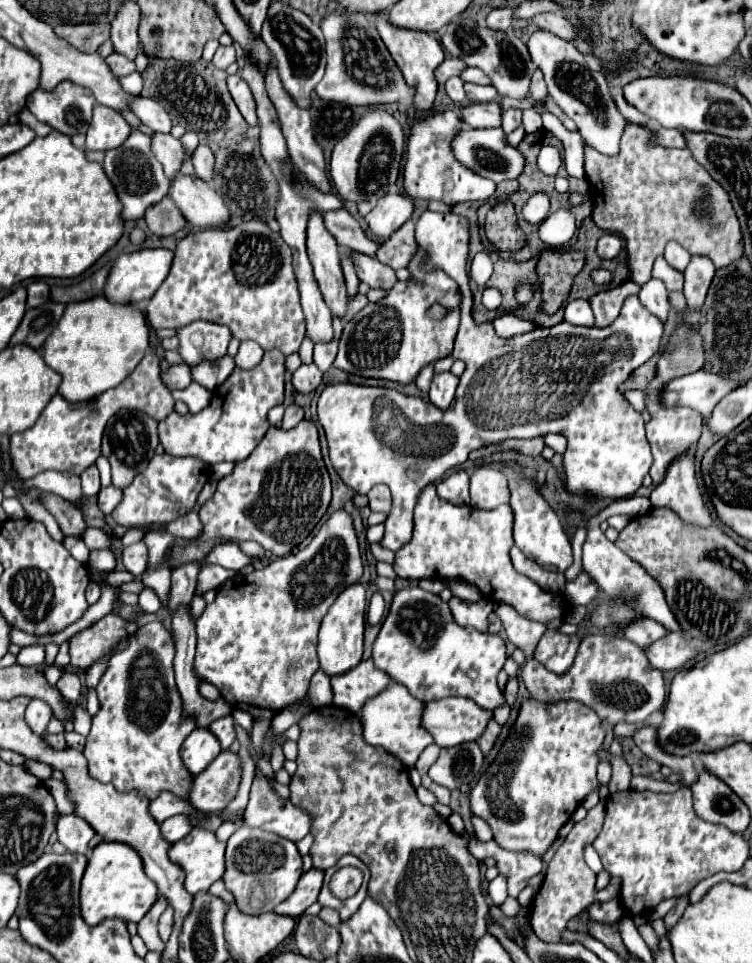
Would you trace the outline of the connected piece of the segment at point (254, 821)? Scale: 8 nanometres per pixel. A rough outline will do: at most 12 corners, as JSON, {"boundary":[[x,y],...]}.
{"boundary":[[257,766],[244,823],[290,841],[310,833],[308,811],[278,797]]}

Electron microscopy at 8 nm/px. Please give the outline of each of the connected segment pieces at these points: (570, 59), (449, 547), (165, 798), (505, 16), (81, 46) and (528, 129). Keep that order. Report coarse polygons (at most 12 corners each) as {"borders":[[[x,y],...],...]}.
{"borders":[[[534,31],[532,63],[584,141],[618,155],[628,119],[604,73]],[[430,483],[402,579],[460,579],[544,623],[534,657],[562,675],[568,601],[510,561],[512,509],[454,505]],[[160,791],[150,803],[156,821],[176,813],[198,815],[196,807],[180,801],[178,795]],[[494,9],[486,25],[506,31],[512,25],[512,9]],[[56,25],[82,53],[110,39],[110,25]],[[535,108],[523,110],[522,124],[526,133],[543,128]]]}

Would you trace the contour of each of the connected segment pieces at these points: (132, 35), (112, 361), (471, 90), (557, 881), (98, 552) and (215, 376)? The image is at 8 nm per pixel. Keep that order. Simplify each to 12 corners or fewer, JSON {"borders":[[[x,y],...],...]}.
{"borders":[[[132,1],[112,21],[114,51],[138,55],[138,13]],[[70,303],[44,343],[60,393],[120,385],[150,347],[132,303]],[[466,82],[468,101],[490,102],[496,99],[496,89]],[[604,801],[562,841],[530,905],[532,931],[560,943],[572,917],[616,897],[594,889],[584,849],[604,823]],[[92,549],[88,563],[114,571],[116,557],[108,549]],[[230,355],[192,367],[192,379],[208,391],[224,383],[236,365]]]}

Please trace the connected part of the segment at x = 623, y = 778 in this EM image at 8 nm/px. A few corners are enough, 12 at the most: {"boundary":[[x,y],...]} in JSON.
{"boundary":[[598,751],[600,759],[612,763],[610,793],[630,787],[630,767],[622,757]]}

